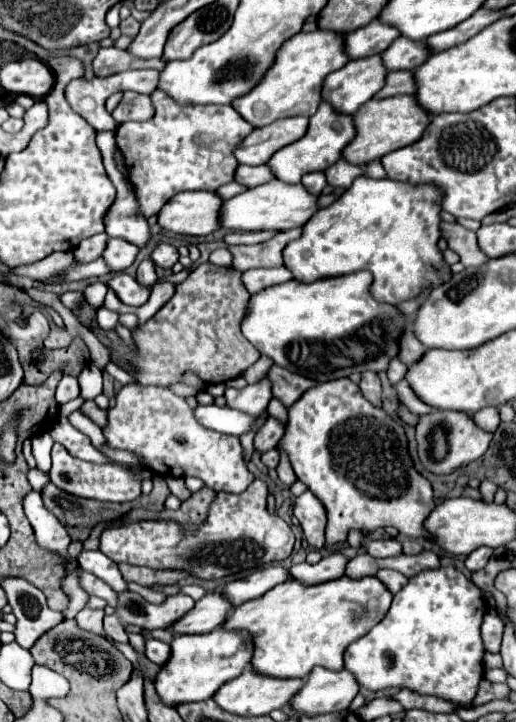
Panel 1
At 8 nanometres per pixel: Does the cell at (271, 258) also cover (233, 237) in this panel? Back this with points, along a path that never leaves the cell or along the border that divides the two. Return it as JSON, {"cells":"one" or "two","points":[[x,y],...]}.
{"cells":"two","points":[[228,247],[232,245],[260,244],[261,242],[266,242],[267,240],[273,238],[273,236],[276,236],[278,231]]}

